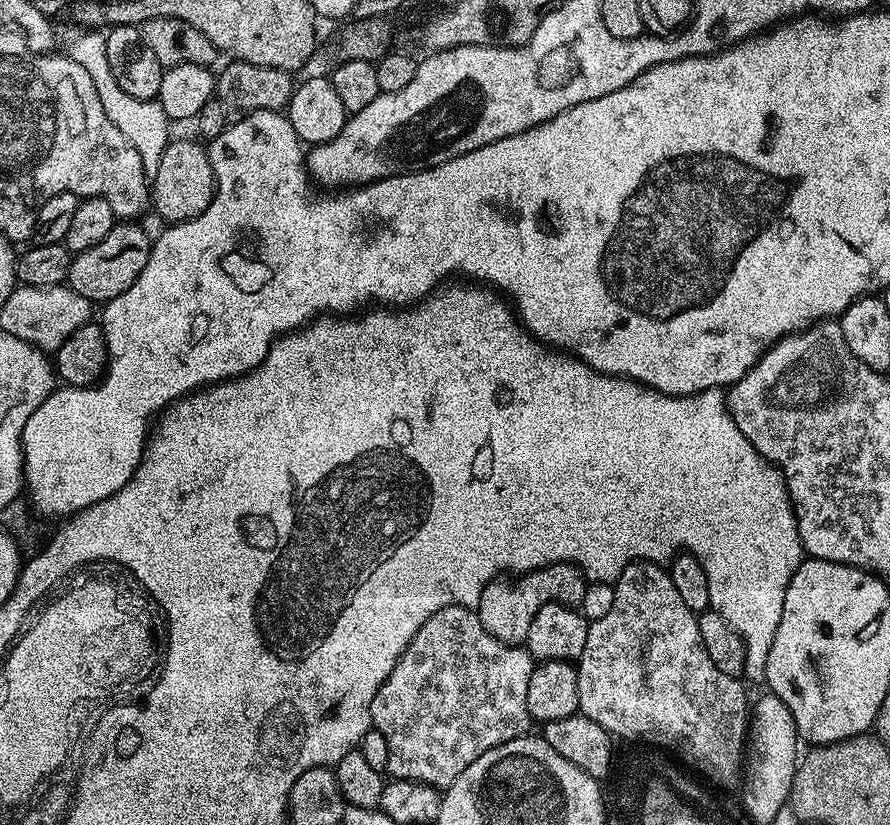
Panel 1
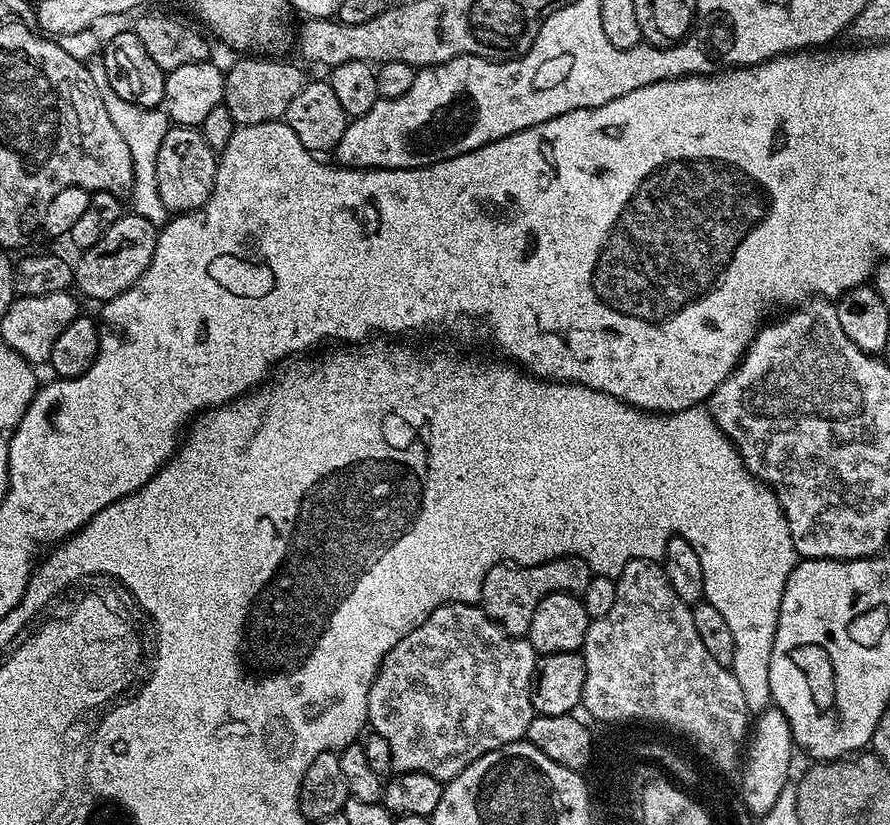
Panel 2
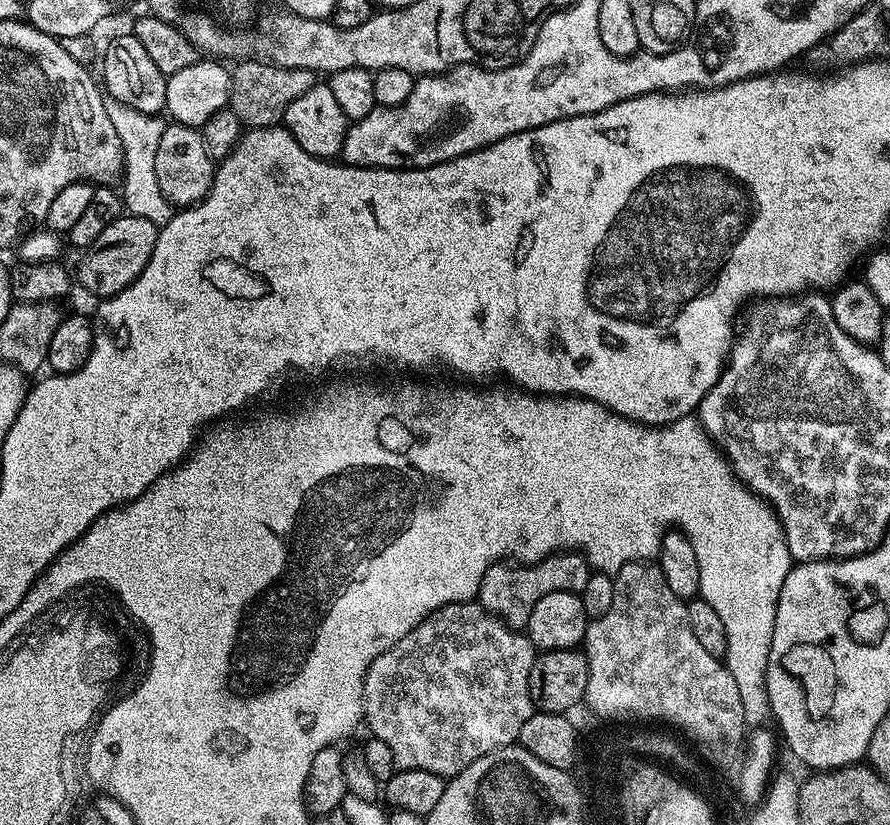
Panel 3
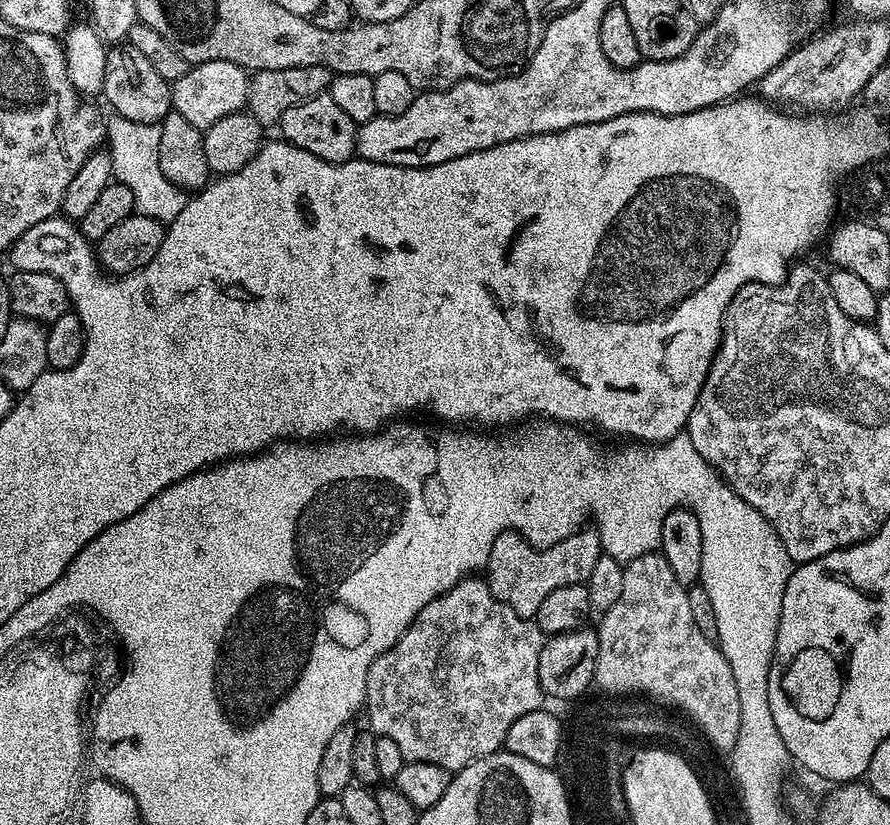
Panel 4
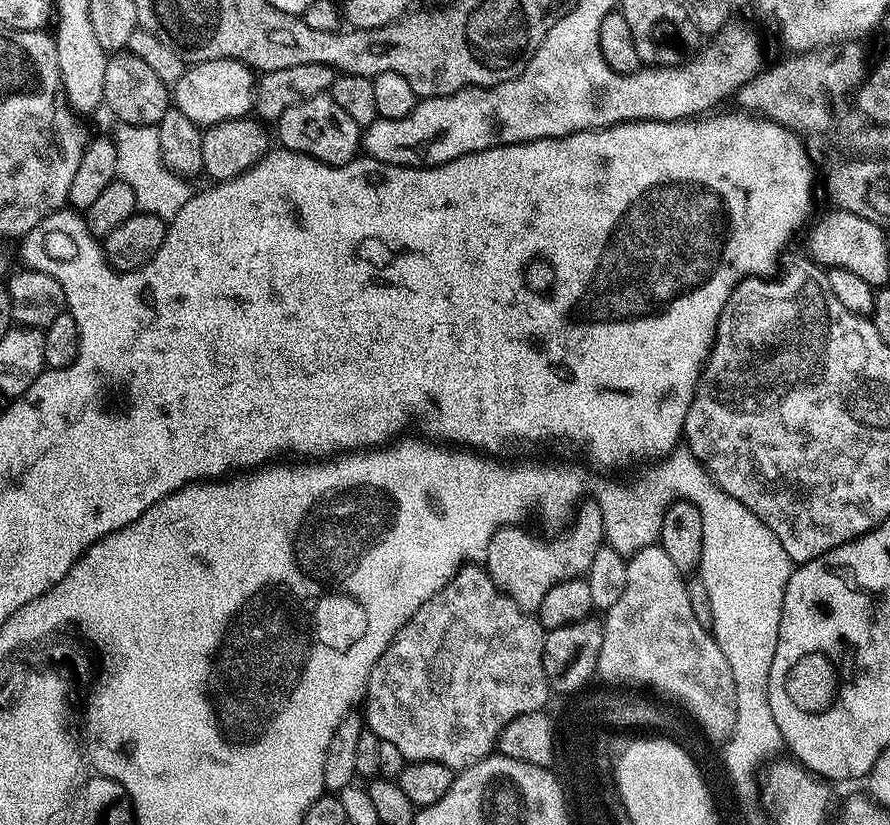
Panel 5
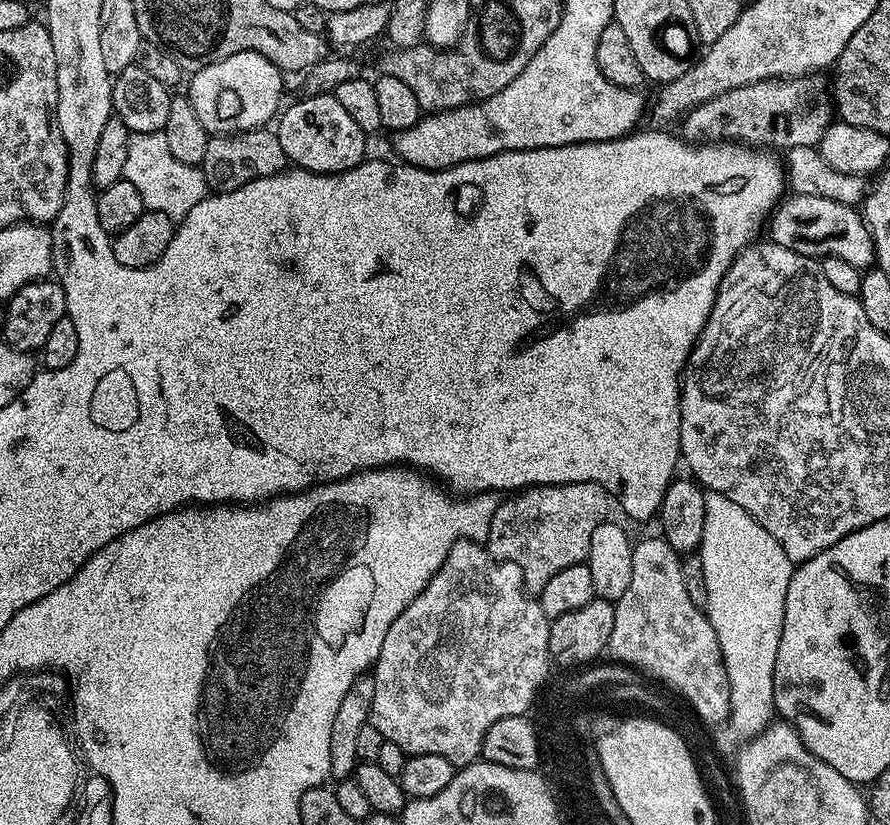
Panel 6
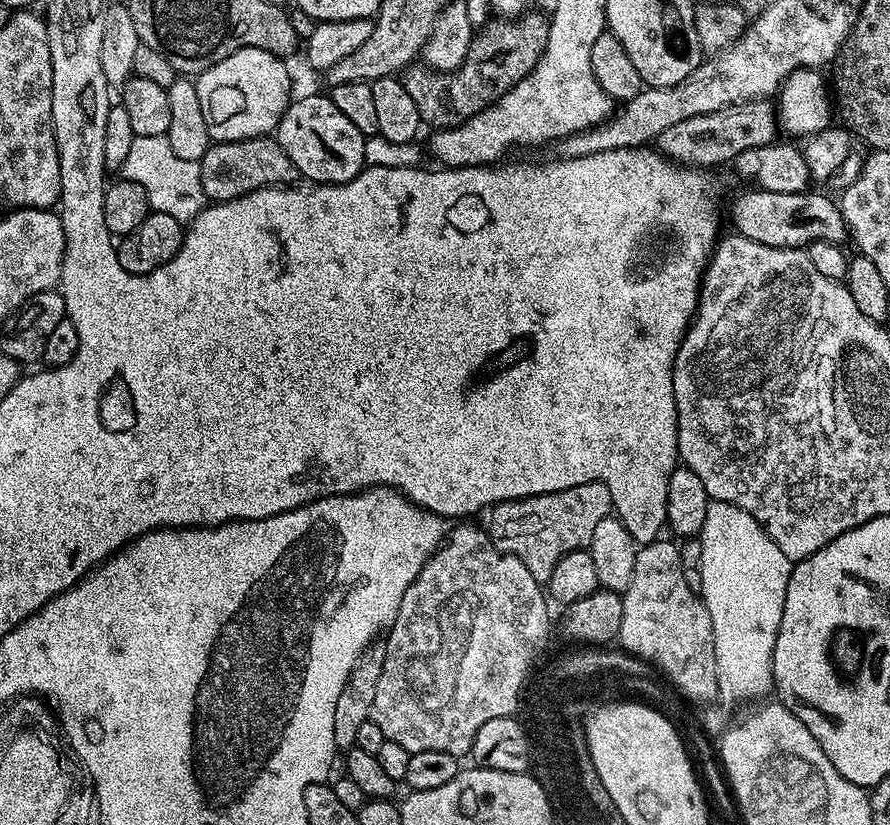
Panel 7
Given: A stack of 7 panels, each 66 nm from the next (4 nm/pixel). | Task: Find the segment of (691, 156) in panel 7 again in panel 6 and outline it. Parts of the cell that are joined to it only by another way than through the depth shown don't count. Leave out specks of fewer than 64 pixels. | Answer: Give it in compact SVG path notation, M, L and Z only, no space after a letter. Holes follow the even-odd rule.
M807 74L783 80L759 80L750 86L718 94L718 98L684 113L679 135L690 144L739 142L745 146L767 146L772 150L787 150L794 146L816 148L834 120L833 105L816 79L815 75Z

